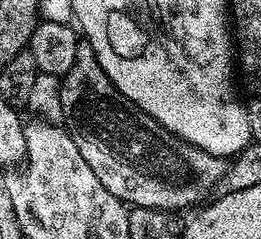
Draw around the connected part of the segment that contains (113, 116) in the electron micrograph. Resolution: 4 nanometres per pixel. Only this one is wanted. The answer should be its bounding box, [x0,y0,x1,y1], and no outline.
[58,41,229,213]

